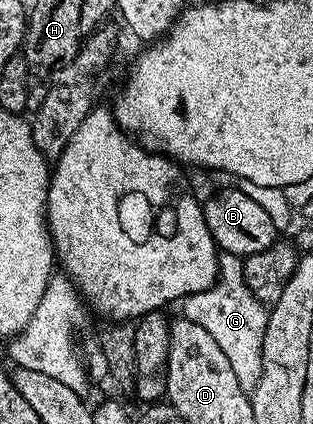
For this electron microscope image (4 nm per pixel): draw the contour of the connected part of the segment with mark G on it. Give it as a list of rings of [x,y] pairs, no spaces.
[[[229,252],[217,257],[219,280],[205,291],[198,291],[185,297],[182,302],[185,319],[196,321],[222,349],[237,375],[238,384],[246,393],[251,393],[257,385],[262,370],[261,346],[267,324],[265,305],[259,303],[247,288],[243,278],[243,259]]]

